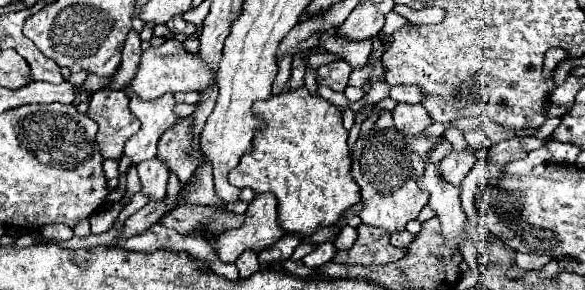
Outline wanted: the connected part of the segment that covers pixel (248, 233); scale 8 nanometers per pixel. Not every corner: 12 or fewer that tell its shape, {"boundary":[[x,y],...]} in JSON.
{"boundary":[[256,195],[238,229],[212,241],[220,261],[262,251],[284,233],[276,197]]}

